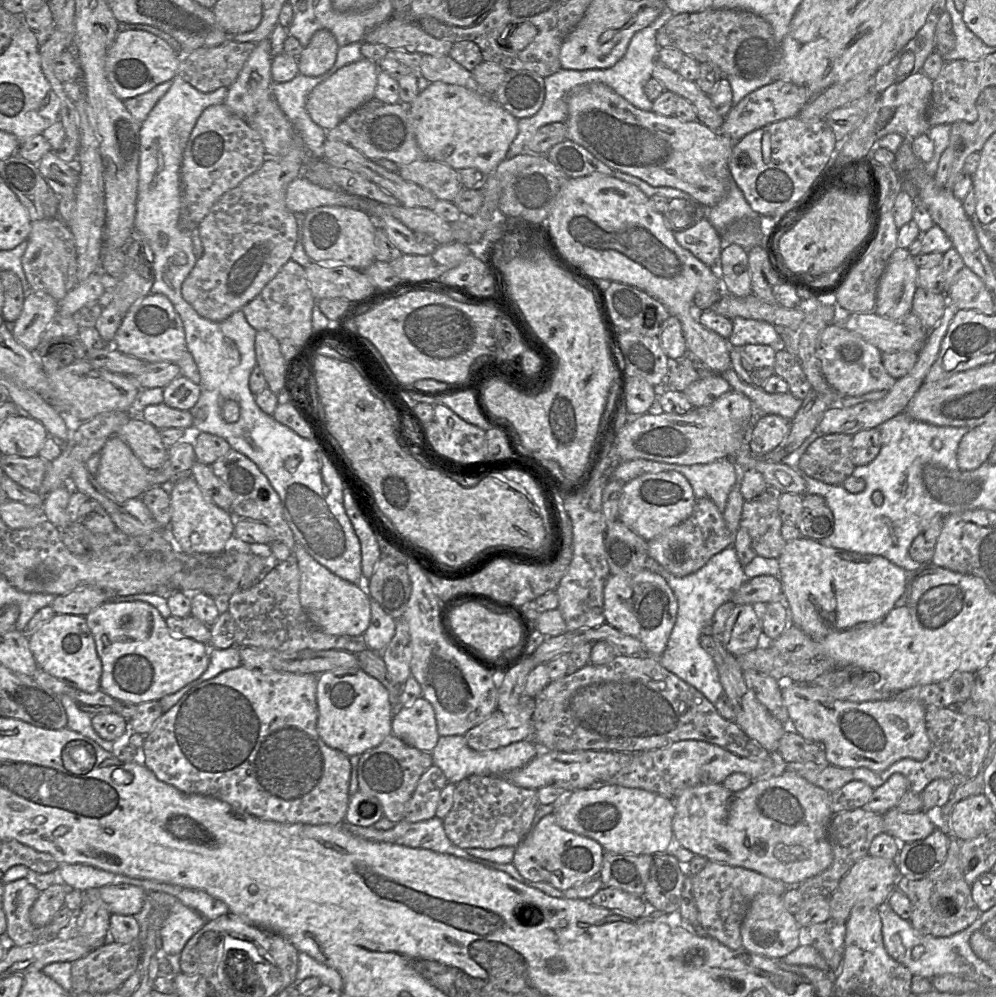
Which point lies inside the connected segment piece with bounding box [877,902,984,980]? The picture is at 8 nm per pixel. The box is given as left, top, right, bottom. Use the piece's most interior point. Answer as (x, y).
(926, 956)

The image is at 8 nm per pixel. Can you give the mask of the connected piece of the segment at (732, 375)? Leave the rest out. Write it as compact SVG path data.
M730 368L720 374L727 380L731 390L747 396L755 407L758 415L776 414L791 421L800 409L803 401L792 394L770 394L762 387L743 382L736 372Z

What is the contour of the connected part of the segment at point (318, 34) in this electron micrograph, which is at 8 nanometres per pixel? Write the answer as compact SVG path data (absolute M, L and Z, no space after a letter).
M329 30L316 31L298 58L299 74L316 77L326 73L334 66L338 50L336 38Z

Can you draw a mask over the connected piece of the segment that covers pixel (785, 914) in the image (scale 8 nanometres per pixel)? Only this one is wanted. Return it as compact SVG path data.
M758 894L754 897L741 925L741 937L743 948L774 960L781 960L804 942L801 927L794 915L785 909L782 896L774 894Z

